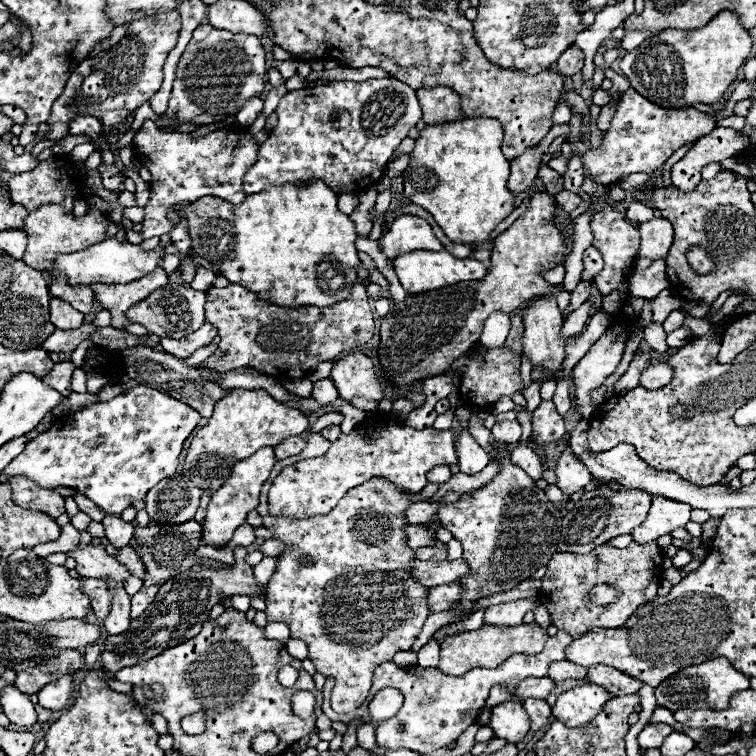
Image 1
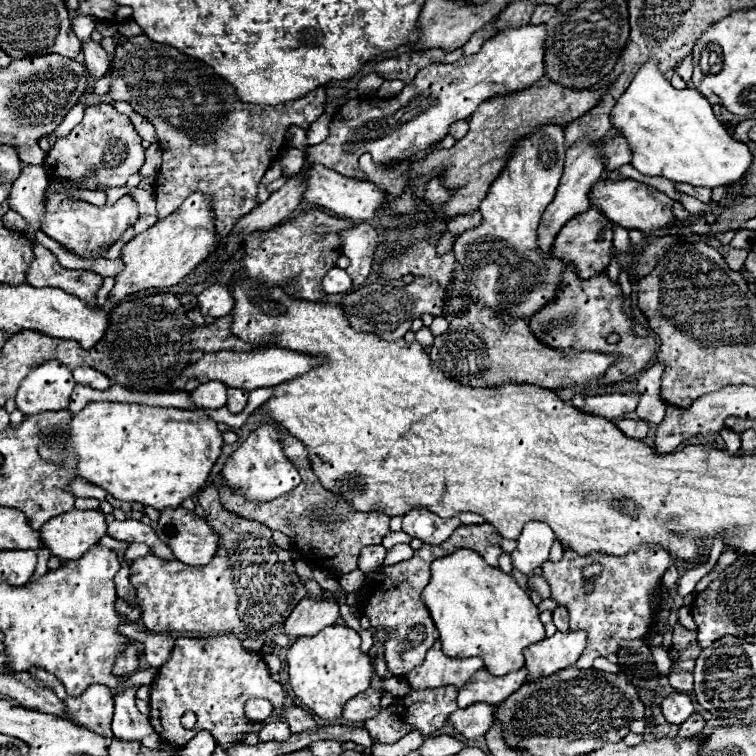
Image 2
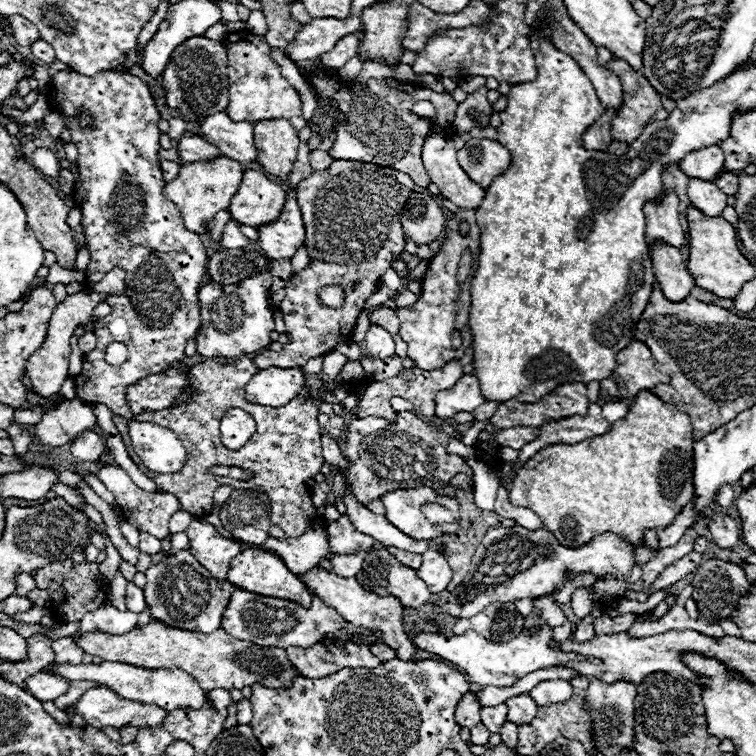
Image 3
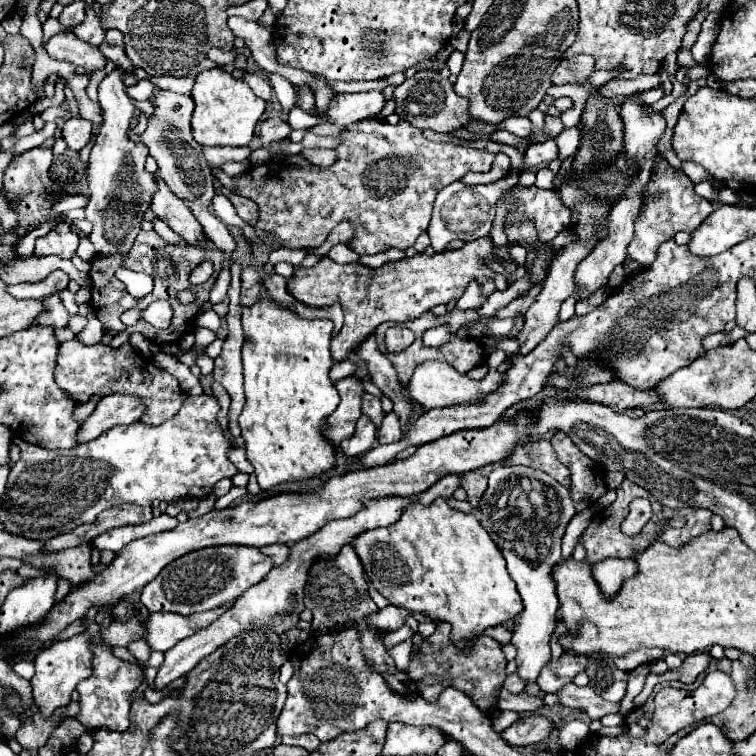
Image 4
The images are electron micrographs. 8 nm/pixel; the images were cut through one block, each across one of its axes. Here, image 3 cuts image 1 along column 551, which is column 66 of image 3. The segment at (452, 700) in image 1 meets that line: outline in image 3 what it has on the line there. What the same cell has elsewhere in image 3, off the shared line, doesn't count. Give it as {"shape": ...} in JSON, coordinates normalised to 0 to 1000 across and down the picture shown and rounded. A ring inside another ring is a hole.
{"shape":[[[93,841],[71,847],[69,860],[71,860],[71,878],[98,878],[98,881],[108,878],[111,862],[101,854],[101,847]]]}

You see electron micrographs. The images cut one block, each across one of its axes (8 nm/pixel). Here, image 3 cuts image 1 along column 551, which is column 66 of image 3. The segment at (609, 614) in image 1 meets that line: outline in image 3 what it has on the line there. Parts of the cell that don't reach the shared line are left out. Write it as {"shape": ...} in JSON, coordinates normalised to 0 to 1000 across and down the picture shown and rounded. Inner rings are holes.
{"shape":[[[85,741],[85,746],[79,743],[69,743],[63,749],[58,749],[56,754],[48,754],[45,759],[48,775],[53,780],[63,780],[69,796],[82,796],[74,804],[82,807],[82,817],[79,820],[90,820],[90,823],[101,823],[106,820],[114,810],[122,810],[132,802],[138,802],[140,794],[140,772],[132,762],[130,746],[119,746],[119,743],[108,743],[106,749],[95,751],[95,741]]]}

